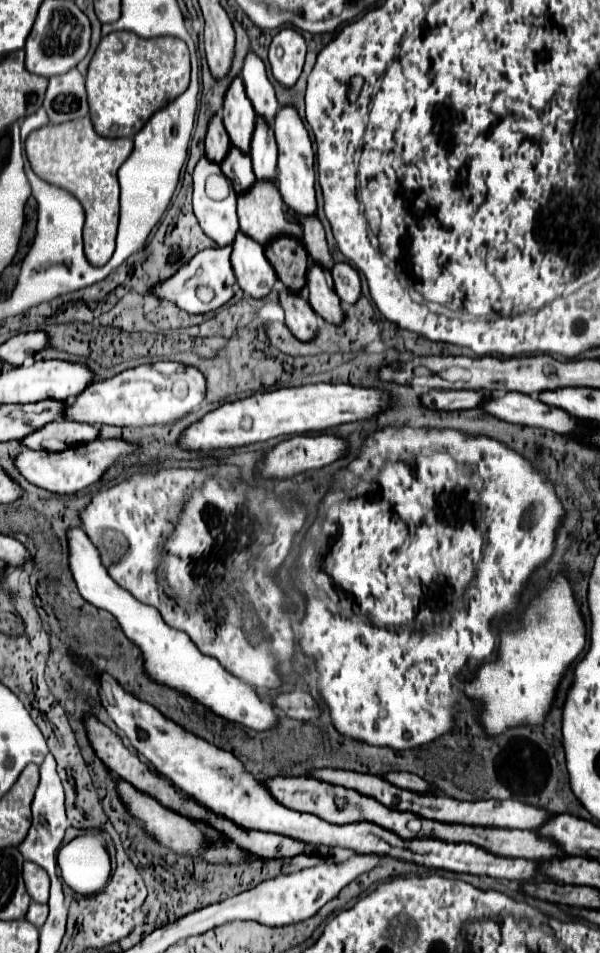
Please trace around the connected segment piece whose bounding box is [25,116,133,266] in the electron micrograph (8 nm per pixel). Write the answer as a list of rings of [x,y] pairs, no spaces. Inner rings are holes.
[[[79,118],[65,124],[47,124],[29,134],[25,140],[25,152],[33,172],[59,188],[69,190],[85,210],[85,256],[93,266],[103,266],[109,262],[115,250],[117,218],[119,218],[119,182],[117,170],[125,158],[133,152],[131,138],[103,138],[93,130],[91,118]]]

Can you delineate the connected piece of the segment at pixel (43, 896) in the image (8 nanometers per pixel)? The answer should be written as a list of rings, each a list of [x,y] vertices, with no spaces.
[[[25,862],[23,880],[25,880],[29,896],[35,902],[45,904],[47,898],[49,898],[49,876],[47,876],[47,872],[41,866],[33,864],[33,862]]]

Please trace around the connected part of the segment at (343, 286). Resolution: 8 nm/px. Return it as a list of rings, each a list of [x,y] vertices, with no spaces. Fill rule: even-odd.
[[[343,262],[343,264],[335,264],[331,274],[335,282],[335,292],[339,294],[341,302],[345,306],[353,306],[361,296],[361,280],[359,280],[357,270]]]

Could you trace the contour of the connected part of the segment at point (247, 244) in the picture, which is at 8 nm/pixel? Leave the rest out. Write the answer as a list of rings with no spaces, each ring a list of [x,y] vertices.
[[[243,232],[235,238],[231,264],[237,284],[251,298],[265,298],[277,282],[275,270],[265,258],[265,250],[257,242],[251,242]]]

